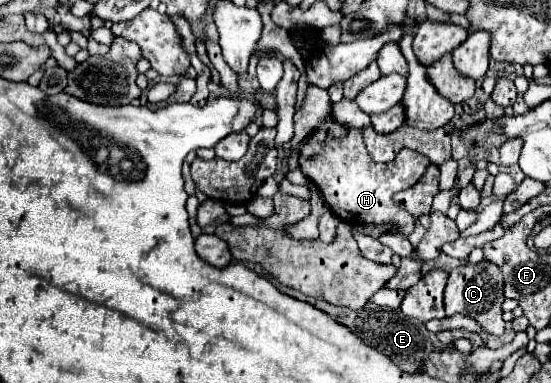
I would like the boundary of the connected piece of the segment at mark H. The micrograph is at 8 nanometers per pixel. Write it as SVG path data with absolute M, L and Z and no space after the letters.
M332 117L324 119L300 151L300 169L320 187L328 207L344 223L390 223L404 235L410 235L414 221L402 221L402 207L394 203L394 193L412 187L430 165L428 157L402 149L400 157L386 163L374 163L364 149L362 131L336 123Z

